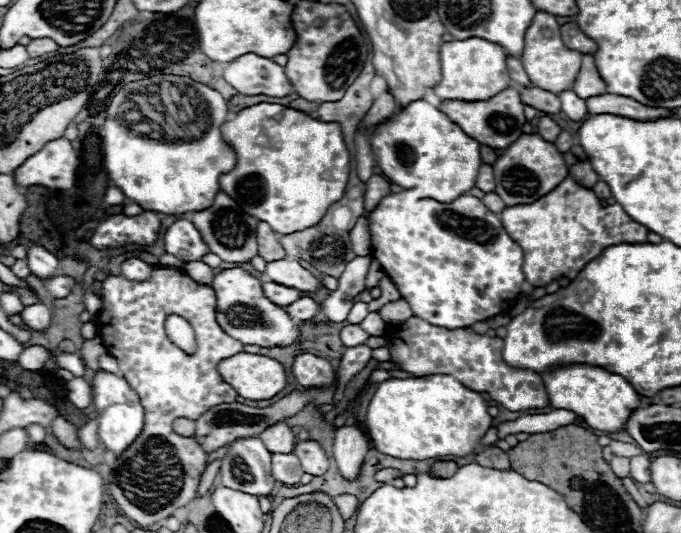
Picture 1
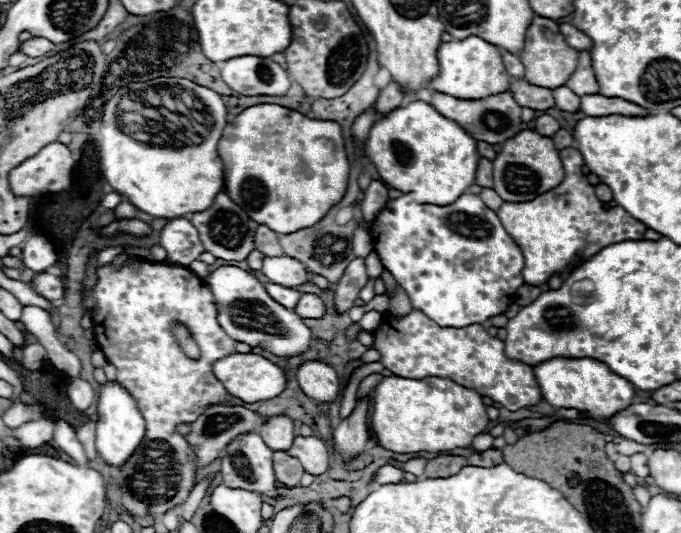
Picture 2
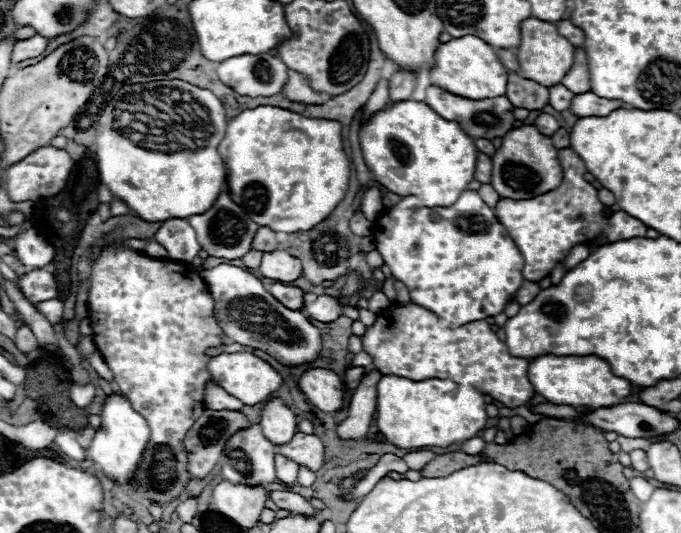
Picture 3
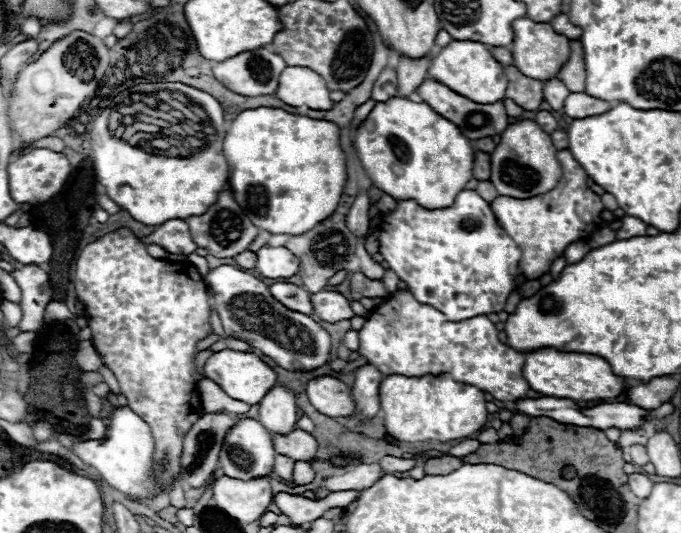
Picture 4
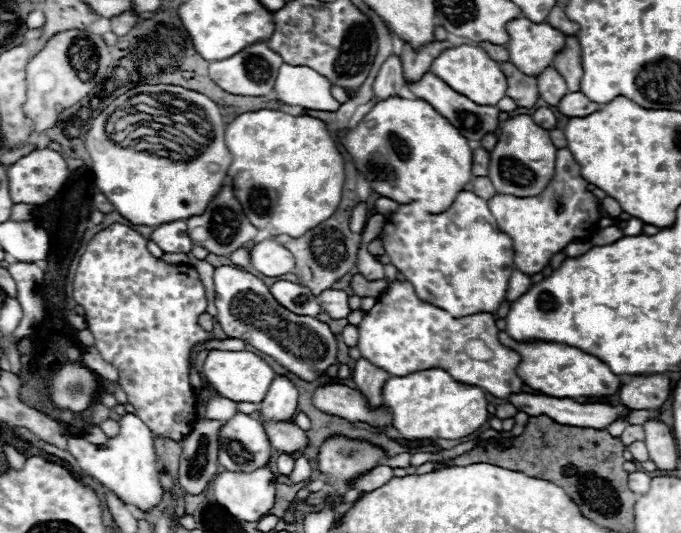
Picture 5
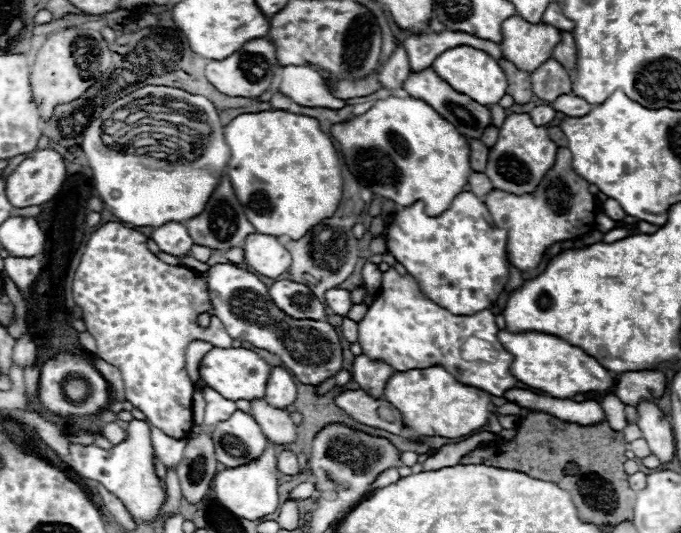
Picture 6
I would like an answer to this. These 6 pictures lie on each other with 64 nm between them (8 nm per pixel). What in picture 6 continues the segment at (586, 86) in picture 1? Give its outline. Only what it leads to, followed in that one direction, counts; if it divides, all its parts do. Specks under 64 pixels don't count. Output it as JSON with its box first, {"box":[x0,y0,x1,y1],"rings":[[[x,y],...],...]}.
{"box":[552,32,576,70],"rings":[[[560,32],[562,40],[556,44],[556,48],[552,50],[552,58],[558,60],[566,70],[574,70],[576,66],[576,42],[574,36],[570,32]]]}

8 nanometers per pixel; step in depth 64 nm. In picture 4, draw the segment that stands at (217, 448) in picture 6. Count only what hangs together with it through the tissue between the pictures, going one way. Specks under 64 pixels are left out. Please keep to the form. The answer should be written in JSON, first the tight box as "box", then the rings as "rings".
{"box":[220,418,274,478],"rings":[[[240,418],[226,434],[222,450],[220,450],[220,468],[230,478],[254,478],[254,476],[266,476],[274,472],[274,446],[272,436],[268,430],[252,418]]]}

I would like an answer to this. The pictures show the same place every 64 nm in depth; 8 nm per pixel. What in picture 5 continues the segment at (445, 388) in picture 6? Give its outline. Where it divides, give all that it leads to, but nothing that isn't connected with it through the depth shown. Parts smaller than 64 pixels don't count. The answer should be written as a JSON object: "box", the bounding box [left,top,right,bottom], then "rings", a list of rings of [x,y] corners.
{"box":[382,368,488,440],"rings":[[[432,368],[406,376],[392,376],[382,388],[384,404],[394,414],[394,428],[408,440],[456,440],[476,432],[488,420],[488,400],[482,388],[456,382],[446,370]]]}

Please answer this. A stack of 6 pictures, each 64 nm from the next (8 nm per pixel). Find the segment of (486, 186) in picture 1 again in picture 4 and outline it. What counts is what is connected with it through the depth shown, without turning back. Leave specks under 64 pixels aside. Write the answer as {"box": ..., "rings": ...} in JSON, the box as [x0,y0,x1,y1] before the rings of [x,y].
{"box":[472,150,490,180],"rings":[[[478,150],[474,154],[474,168],[472,174],[476,180],[488,180],[490,178],[490,154]]]}

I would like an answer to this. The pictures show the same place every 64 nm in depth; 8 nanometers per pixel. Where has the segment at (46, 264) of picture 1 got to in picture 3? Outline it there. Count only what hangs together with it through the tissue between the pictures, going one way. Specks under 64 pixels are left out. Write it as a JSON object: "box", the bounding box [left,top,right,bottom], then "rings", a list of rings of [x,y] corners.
{"box":[14,228,54,268],"rings":[[[28,228],[26,232],[18,234],[14,238],[14,256],[30,268],[42,268],[52,262],[54,258],[54,248],[46,240],[44,234],[40,234],[34,228]]]}

